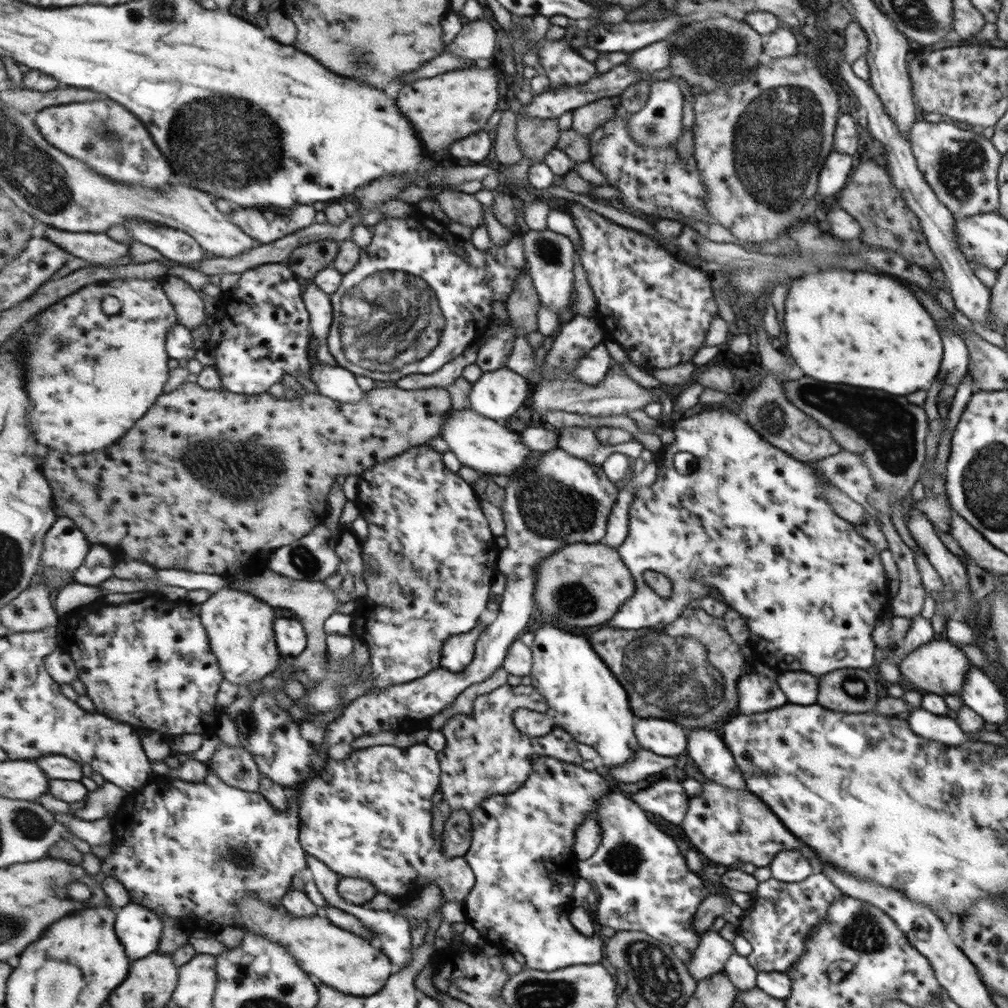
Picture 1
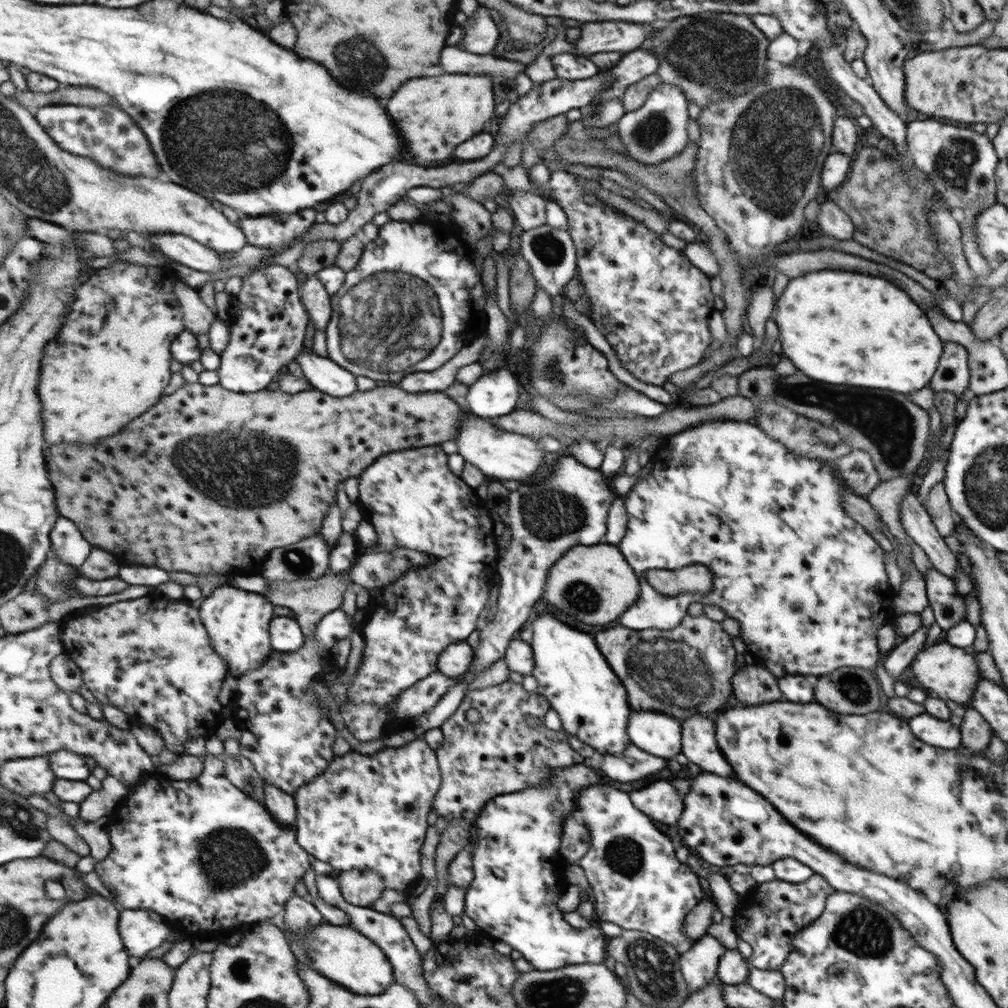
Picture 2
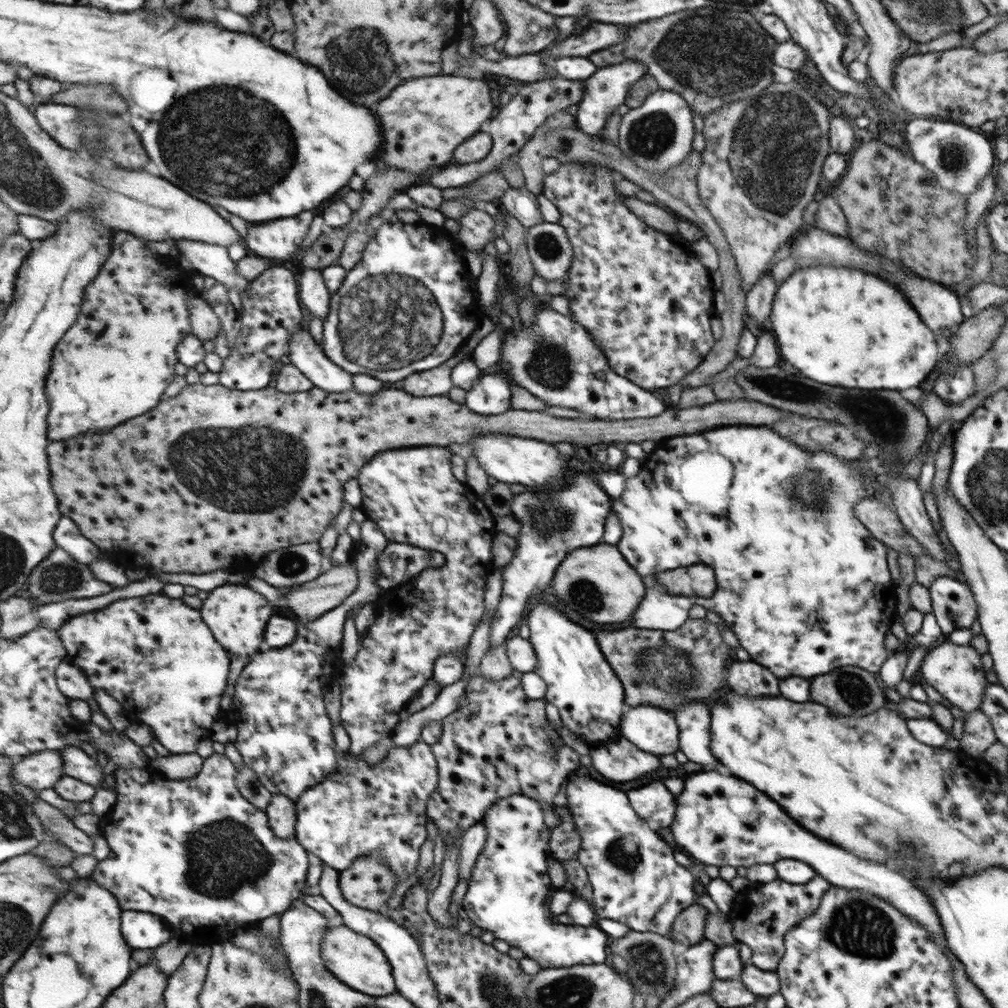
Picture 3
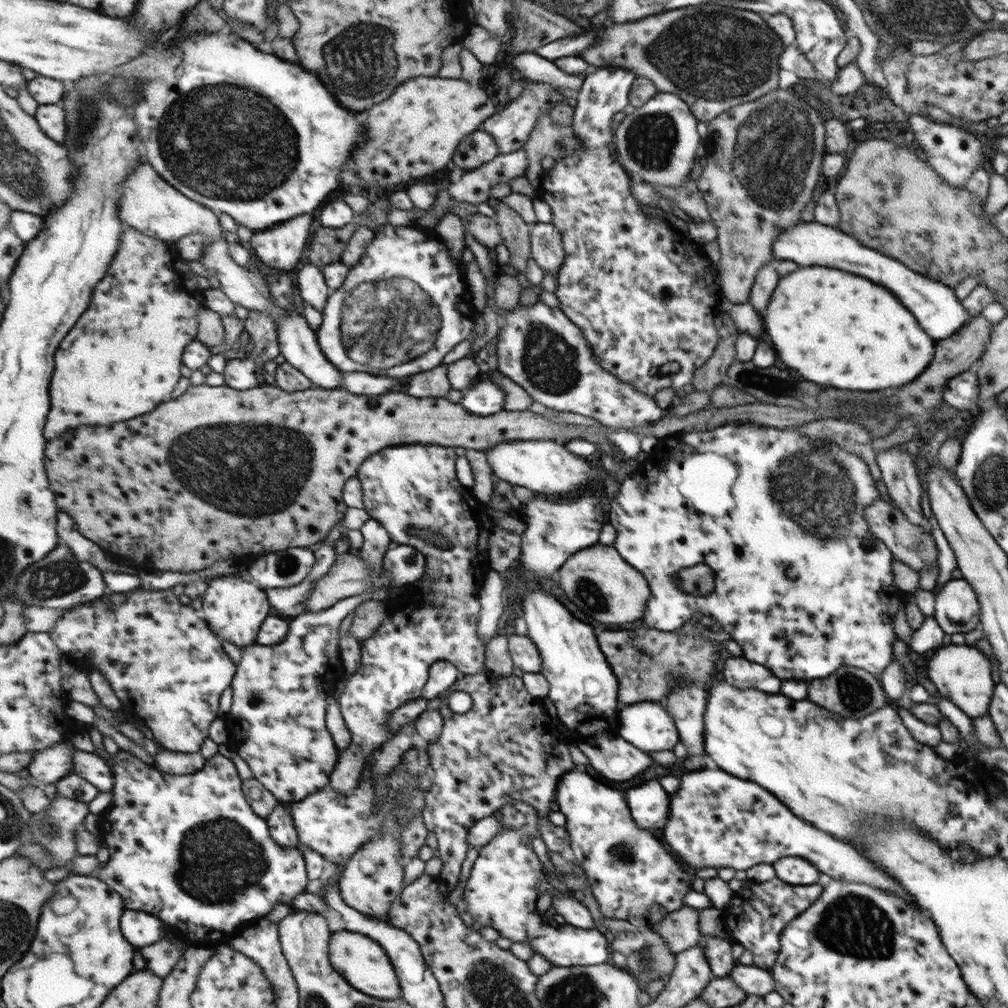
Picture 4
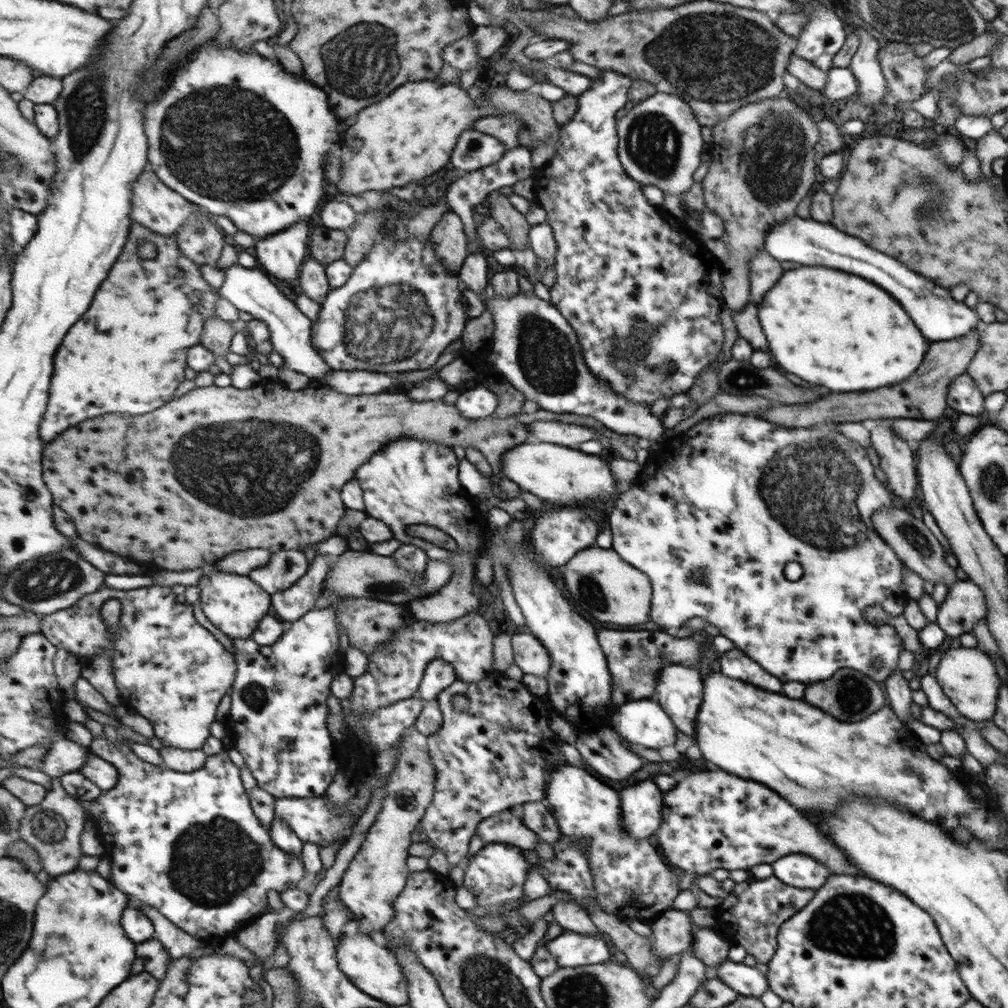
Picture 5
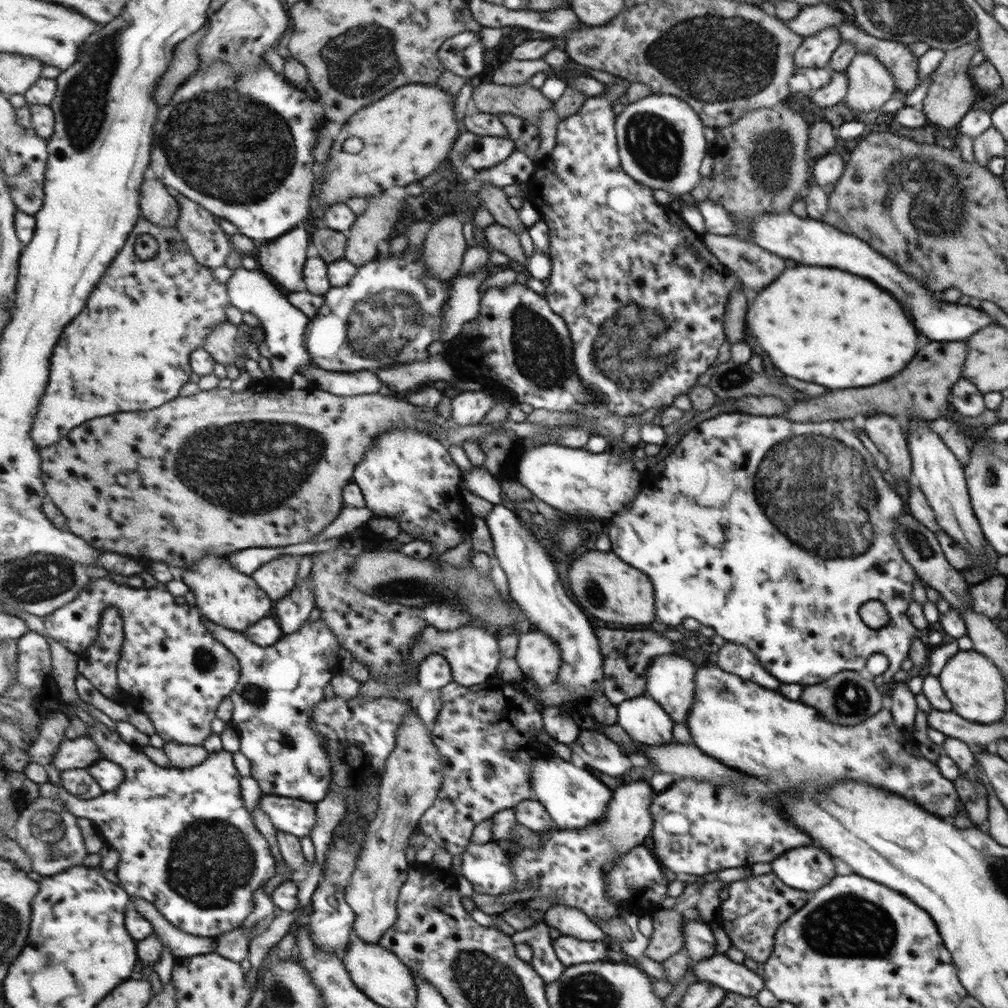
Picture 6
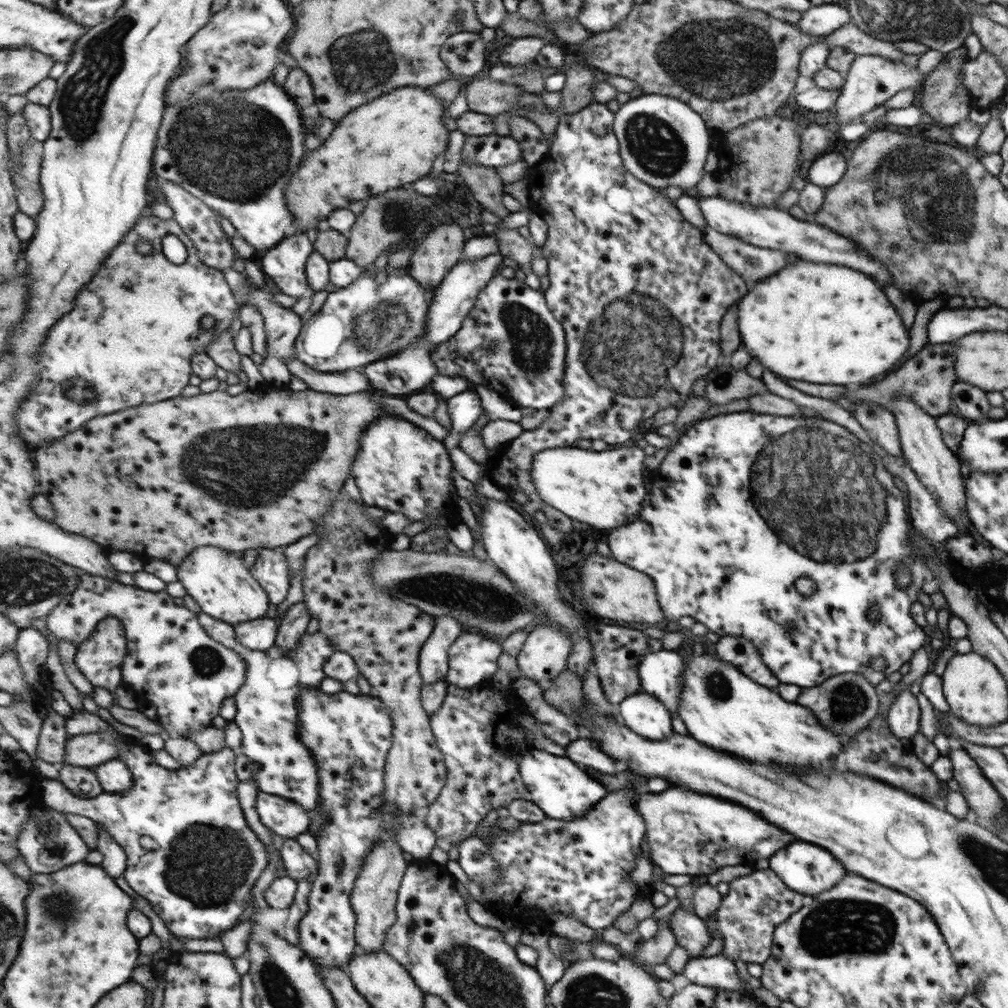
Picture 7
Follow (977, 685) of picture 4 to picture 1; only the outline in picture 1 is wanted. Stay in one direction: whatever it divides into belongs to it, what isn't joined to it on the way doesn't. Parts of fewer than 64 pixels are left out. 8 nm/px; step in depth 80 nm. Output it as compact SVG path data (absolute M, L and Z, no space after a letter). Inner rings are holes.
M939 644L939 646L919 645L914 651L908 652L908 655L901 657L896 666L905 680L909 680L916 689L921 692L933 693L940 697L945 694L953 696L963 692L963 684L967 672L969 672L969 660L961 654L951 644Z

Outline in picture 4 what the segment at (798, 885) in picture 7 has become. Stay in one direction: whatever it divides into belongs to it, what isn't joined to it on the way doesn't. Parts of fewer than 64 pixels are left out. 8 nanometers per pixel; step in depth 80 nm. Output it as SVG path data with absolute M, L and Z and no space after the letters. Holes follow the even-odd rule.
M783 857L771 864L775 877L789 885L808 885L819 882L819 870L799 857Z

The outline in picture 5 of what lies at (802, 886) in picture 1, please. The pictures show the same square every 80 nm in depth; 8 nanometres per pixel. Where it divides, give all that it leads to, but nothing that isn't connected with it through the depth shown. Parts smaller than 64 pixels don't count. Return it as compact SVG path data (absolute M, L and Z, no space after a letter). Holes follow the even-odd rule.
M772 875L765 880L748 878L740 884L733 885L722 900L718 912L727 920L727 928L731 930L731 943L742 946L746 954L753 956L758 967L763 968L777 950L777 934L782 923L802 911L814 899L814 891L812 888L785 885Z

